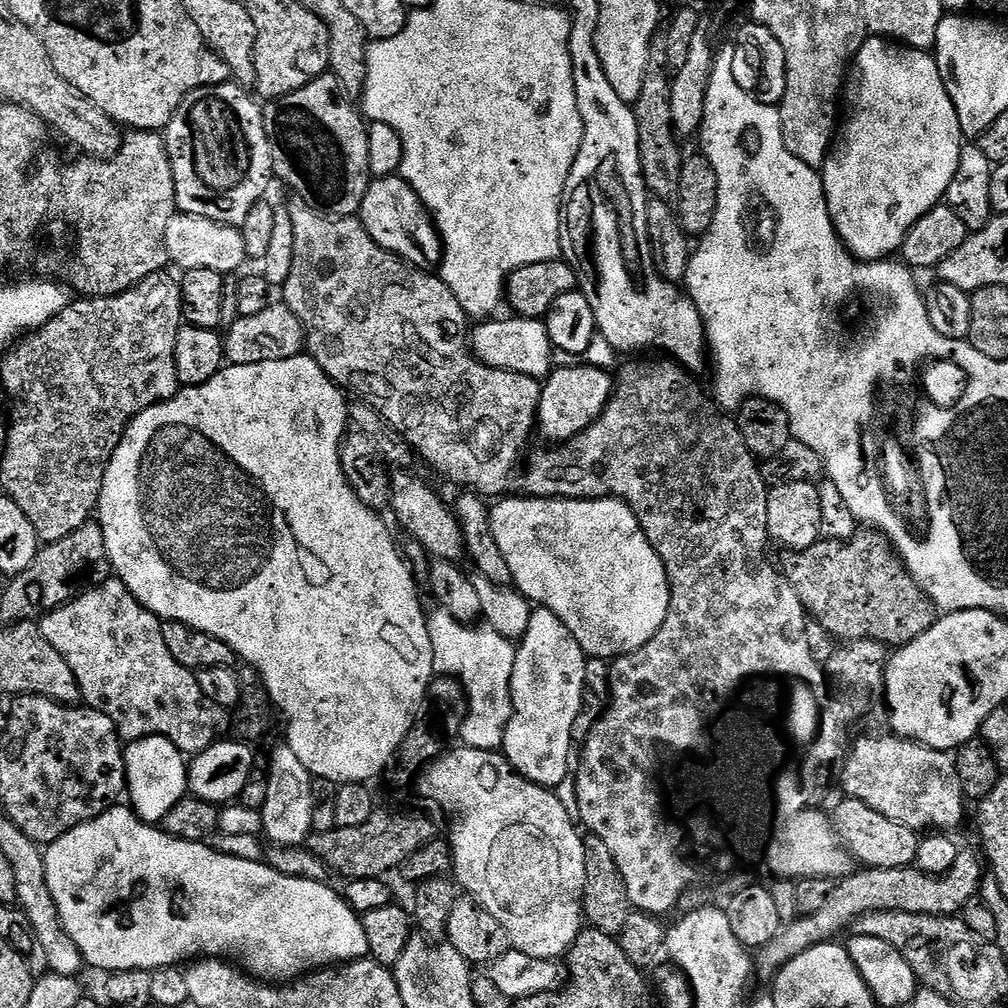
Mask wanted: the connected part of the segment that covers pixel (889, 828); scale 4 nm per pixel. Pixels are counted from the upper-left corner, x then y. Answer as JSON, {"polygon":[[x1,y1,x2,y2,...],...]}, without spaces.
{"polygon":[[851,798,841,801,836,808,834,824,843,843,861,865,870,868,907,868,915,865,921,842,921,837,916,831,886,818,886,814,878,814,878,810,870,810,866,802,858,802]]}

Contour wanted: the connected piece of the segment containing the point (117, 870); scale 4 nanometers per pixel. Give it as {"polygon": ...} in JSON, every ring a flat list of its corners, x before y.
{"polygon":[[120,806,109,807,107,812,103,812,100,816,96,816,92,820,87,820,85,824,80,824,76,828,71,828,66,834,62,834,62,838,58,838,54,843,47,845,44,852,44,865,46,866,46,886,50,886,50,894,54,898,54,906,58,906,58,914,60,915,60,925,66,930,66,934,70,934,70,938,74,942,74,946,78,946,78,950,84,955,84,963,89,969,101,968,104,974,111,974,120,971,134,971,138,969,155,970,158,968,170,968,173,966,183,965,183,960,187,962,195,961,197,958,227,958,229,961,235,962,247,975,261,982,291,982,305,974,311,974,321,968,335,966,345,963,349,960,358,960,368,956,368,943,366,942,366,930,362,930,362,919,358,913,347,903,343,895,339,891,327,888,327,883,318,880,303,880,302,878,290,878,286,874,278,874,278,870,271,868,268,863,261,861,246,861,240,857,227,856,226,853,216,852,207,843,198,840,183,840,177,836,172,836,165,832,163,827,155,824,146,824,131,807,116,808]]}

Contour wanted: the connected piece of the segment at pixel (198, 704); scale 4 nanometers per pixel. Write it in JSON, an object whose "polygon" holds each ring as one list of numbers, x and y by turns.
{"polygon":[[108,579,104,583,97,583,95,586,89,587,87,590,89,592,81,591,79,594,73,596,67,604,45,612,39,621,40,629,46,638,46,642,50,642,50,646,54,646,54,650,58,650,58,654,62,654,62,658,66,658,70,670,74,670,74,678,80,687,83,703,87,707,97,708,99,712,106,713,114,722,116,732,120,735,121,741,124,742,141,740,147,736,164,736,170,742,174,742,174,746,178,746,178,750,184,753,185,757,193,758,206,750,211,744,221,739,223,732,220,731,223,728,225,731,230,724,229,713,222,706,205,700,202,694,202,686,198,686,198,682,196,681,196,672,193,669,182,666,182,662,178,662,178,658,174,658,174,654,166,646,166,638,162,638,162,621,160,617,155,616,146,606,142,606,138,602,138,598,134,598,134,594,130,594,128,587,118,579]]}

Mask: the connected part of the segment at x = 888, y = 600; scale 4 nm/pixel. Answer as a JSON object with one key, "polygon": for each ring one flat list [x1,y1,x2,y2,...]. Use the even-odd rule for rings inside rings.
{"polygon":[[860,530,845,540,821,538,808,549,793,551,789,556,786,575,805,612,815,623,816,620,820,623,822,631,837,636,837,641,873,640,885,646,903,646,930,630,930,626,938,619,936,605,916,585,916,580,905,568,904,561,879,531]]}

